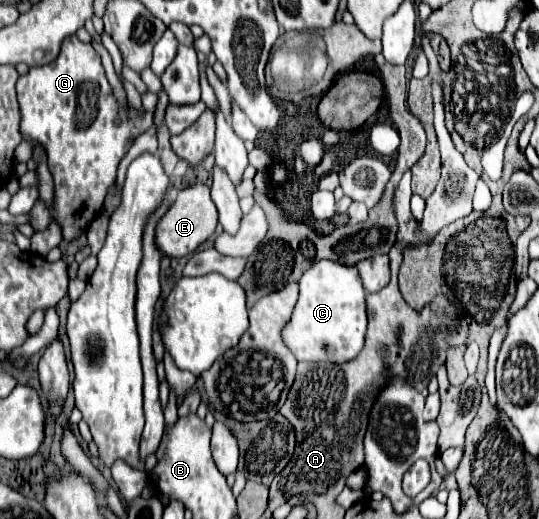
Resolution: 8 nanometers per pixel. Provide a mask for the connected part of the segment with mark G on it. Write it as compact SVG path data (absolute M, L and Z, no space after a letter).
M70 35L60 45L60 55L42 67L30 67L26 75L22 75L16 83L16 97L20 107L20 133L22 137L30 137L40 143L48 155L48 167L54 177L54 203L46 207L42 199L34 203L30 209L30 225L34 231L44 231L52 221L56 221L62 229L64 241L74 241L82 233L88 231L88 225L100 213L104 197L108 189L116 181L116 169L122 157L132 147L134 139L152 127L150 111L134 111L130 105L120 105L112 93L112 87L106 79L104 67L100 63L100 55L94 51L90 43L82 43L76 35Z

